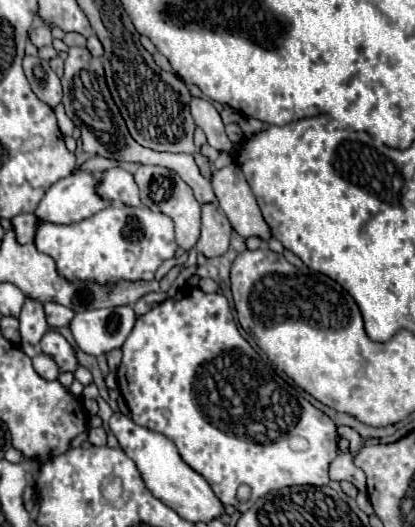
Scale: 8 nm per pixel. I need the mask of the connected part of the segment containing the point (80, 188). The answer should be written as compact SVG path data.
M73 171L71 177L55 183L41 199L35 217L45 223L71 225L101 211L107 201L95 195L95 175Z

